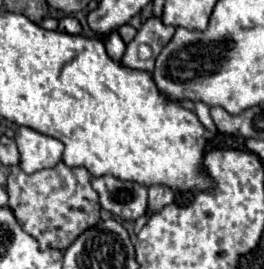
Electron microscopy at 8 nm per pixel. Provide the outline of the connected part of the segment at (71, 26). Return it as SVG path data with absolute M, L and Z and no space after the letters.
M66 16L66 18L62 18L58 22L58 30L60 32L66 32L66 34L80 34L82 32L82 26L80 26L80 22L76 18Z

